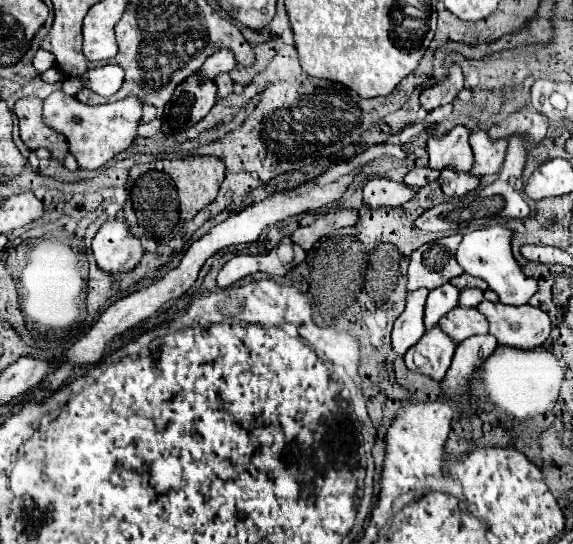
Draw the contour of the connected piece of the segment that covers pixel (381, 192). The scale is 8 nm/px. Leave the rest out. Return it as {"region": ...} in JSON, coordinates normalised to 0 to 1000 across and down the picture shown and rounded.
{"region":[[[653,327],[642,331],[635,342],[635,379],[642,386],[656,386],[667,379],[695,382],[719,368],[726,357],[723,346],[709,342],[705,335],[684,335],[674,327]]]}

